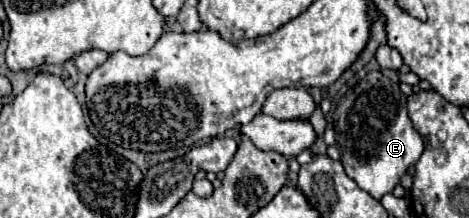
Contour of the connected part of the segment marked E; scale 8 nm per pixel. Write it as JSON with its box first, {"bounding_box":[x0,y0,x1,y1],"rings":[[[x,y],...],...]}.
{"bounding_box":[336,71,424,199],"rings":[[[372,71],[354,89],[350,89],[338,105],[336,147],[344,157],[344,169],[360,189],[374,199],[382,199],[400,183],[400,177],[410,169],[424,151],[424,139],[416,133],[408,117],[406,95],[400,91],[398,73]]]}

